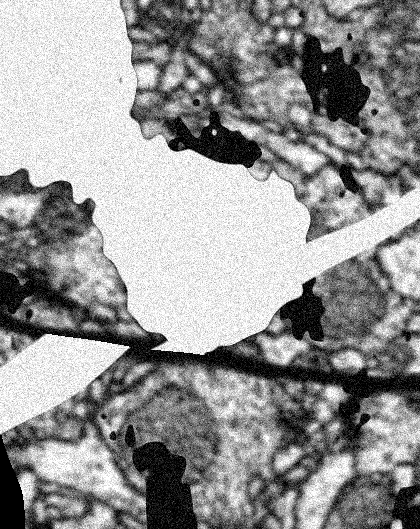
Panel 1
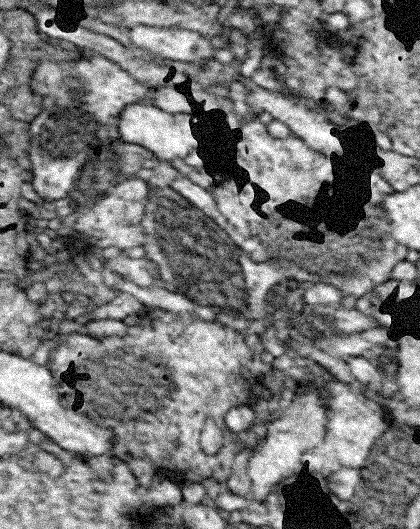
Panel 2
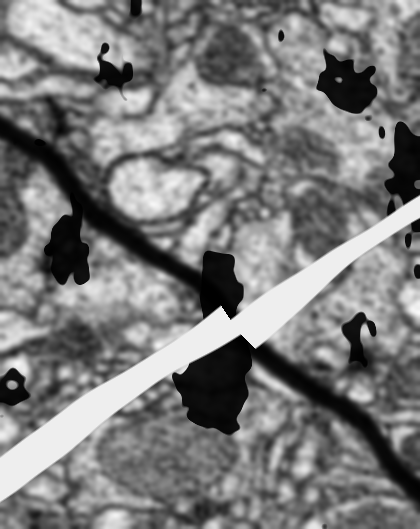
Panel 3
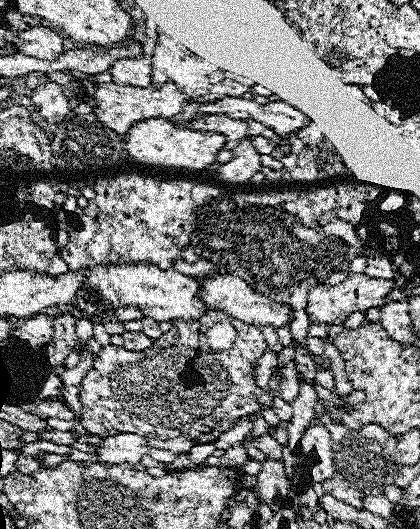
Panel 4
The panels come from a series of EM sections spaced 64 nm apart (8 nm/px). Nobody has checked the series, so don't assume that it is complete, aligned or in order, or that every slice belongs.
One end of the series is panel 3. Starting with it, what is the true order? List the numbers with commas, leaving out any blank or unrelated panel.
3, 4, 1, 2

